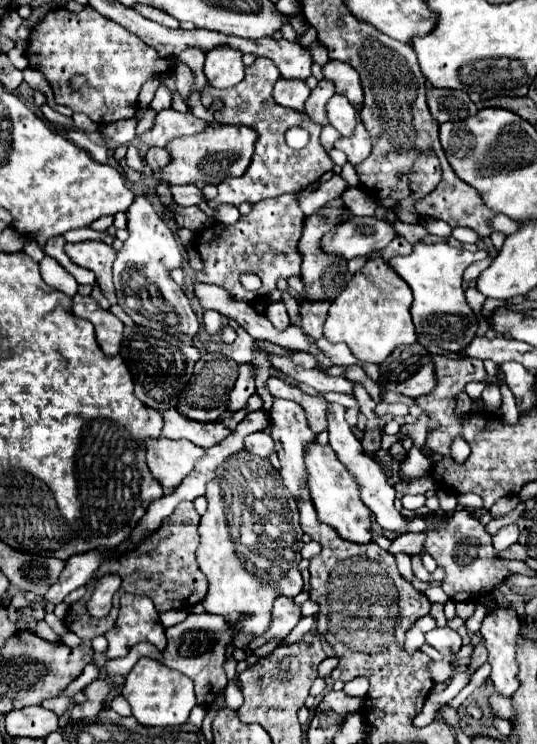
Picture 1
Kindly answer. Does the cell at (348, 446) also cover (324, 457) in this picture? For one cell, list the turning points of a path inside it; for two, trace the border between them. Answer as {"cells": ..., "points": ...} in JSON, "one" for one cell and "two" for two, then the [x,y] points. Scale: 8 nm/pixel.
{"cells":"two","points":[[328,445],[336,452],[336,457],[339,457],[339,460],[347,467],[347,470],[351,471],[352,477],[355,477],[359,485]]}

